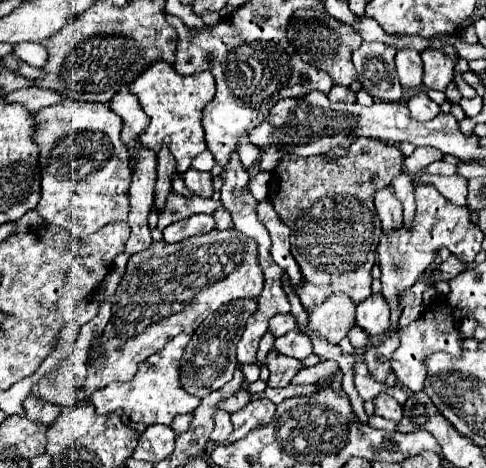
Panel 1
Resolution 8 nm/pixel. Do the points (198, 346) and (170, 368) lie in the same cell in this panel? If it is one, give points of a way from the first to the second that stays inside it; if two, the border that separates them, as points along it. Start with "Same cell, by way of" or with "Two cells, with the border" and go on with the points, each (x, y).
Two cells, with the border (191, 334), (190, 341), (184, 348), (184, 353), (181, 357), (181, 374), (179, 375), (179, 383), (180, 386), (187, 393), (202, 398)

